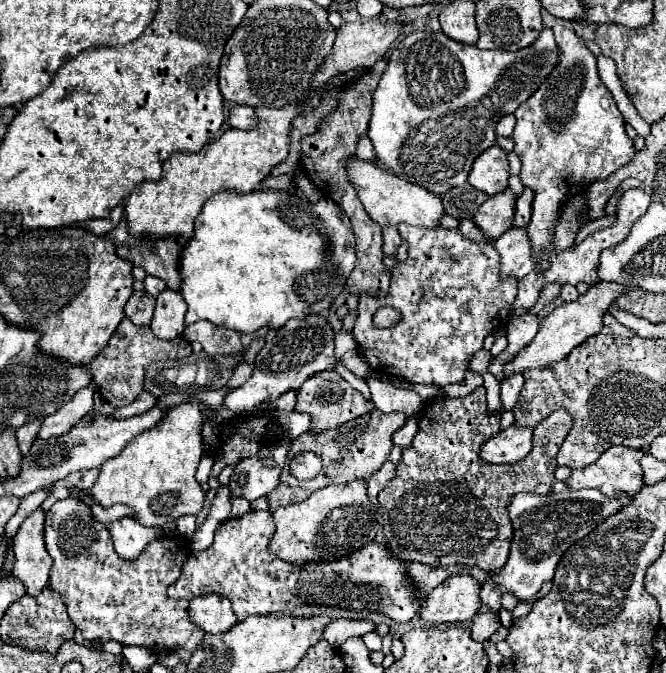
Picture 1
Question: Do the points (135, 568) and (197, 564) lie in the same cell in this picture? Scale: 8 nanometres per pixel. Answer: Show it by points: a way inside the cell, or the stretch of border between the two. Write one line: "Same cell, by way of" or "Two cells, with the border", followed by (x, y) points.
Two cells, with the border (189, 602), (168, 597), (167, 590), (172, 583), (175, 583), (180, 578), (182, 567), (192, 551)

